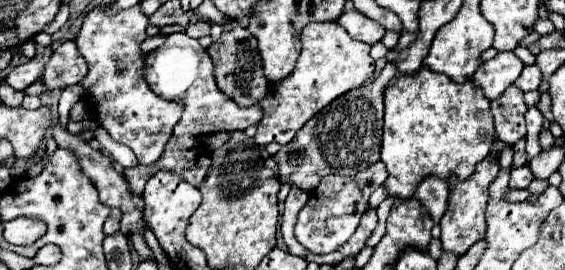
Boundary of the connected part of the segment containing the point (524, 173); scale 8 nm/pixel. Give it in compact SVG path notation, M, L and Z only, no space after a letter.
M520 166L520 168L510 170L510 184L508 184L508 188L510 188L510 190L528 188L532 180L534 180L534 176L532 176L530 168L528 168L528 166Z

